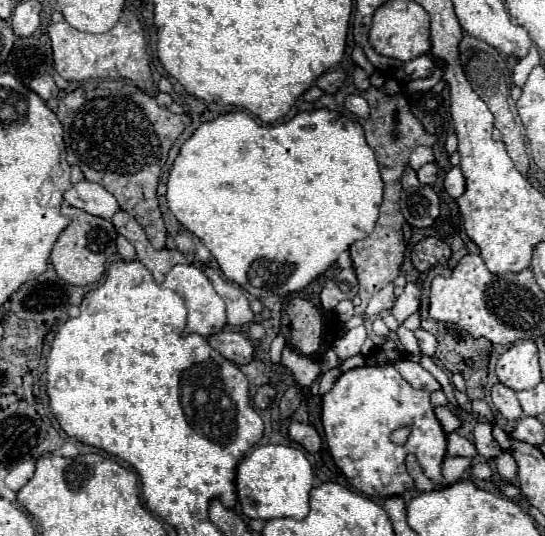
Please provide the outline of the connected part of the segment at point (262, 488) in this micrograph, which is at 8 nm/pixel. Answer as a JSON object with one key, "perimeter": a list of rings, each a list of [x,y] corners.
{"perimeter":[[[260,445],[248,451],[236,469],[236,495],[248,519],[304,519],[308,515],[308,493],[312,487],[312,465],[304,451],[292,445]]]}

